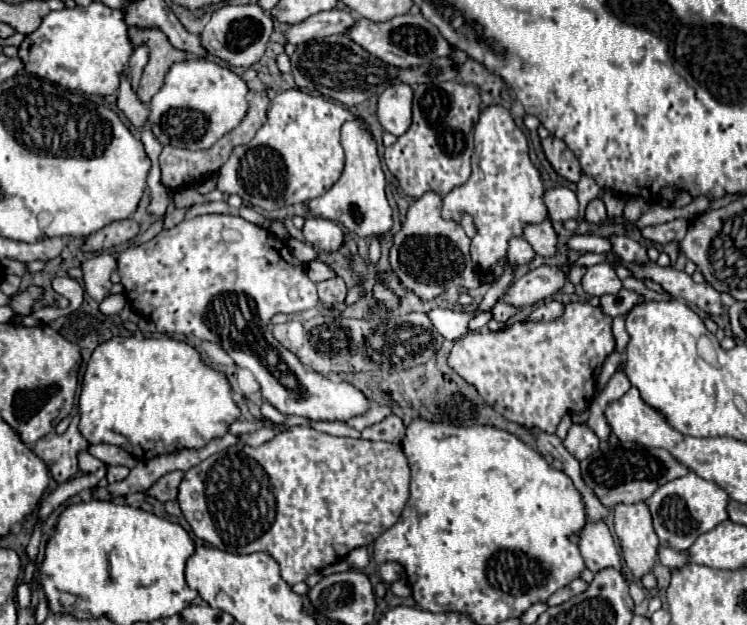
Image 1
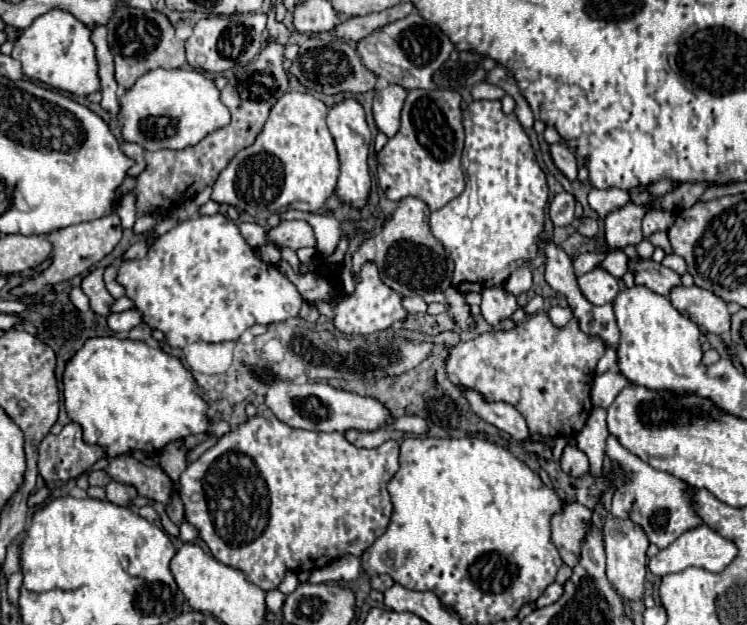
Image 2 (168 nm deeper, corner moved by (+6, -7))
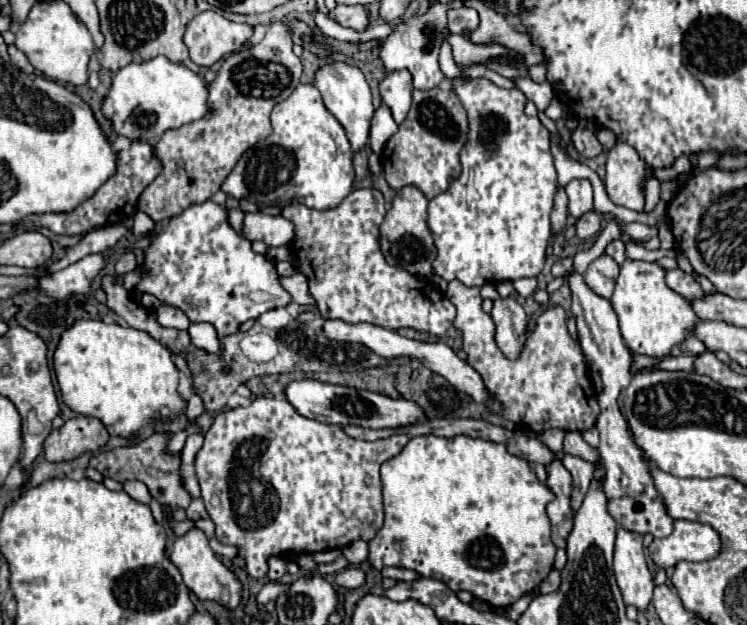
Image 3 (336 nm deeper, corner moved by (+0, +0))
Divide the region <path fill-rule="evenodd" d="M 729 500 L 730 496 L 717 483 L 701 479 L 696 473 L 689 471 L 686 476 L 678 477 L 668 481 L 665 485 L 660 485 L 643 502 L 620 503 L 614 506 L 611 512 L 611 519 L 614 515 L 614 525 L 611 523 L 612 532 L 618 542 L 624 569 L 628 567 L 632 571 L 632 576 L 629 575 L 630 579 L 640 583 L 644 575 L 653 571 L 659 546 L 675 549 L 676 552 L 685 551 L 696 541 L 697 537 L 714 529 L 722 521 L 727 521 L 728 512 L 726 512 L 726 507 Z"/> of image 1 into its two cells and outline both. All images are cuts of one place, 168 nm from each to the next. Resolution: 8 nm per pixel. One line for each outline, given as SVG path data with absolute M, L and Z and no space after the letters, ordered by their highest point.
M689 471L686 476L678 477L668 481L665 485L660 485L643 503L646 503L651 513L654 530L659 537L659 546L675 549L676 552L679 552L689 549L697 537L714 529L722 521L728 520L726 507L729 500L730 496L717 483L701 479L696 473Z
M642 501L632 504L620 503L613 507L611 519L614 515L614 525L611 523L613 536L615 536L624 569L628 567L632 571L630 579L641 582L642 577L651 573L655 566L659 537L653 526L652 516L646 503Z

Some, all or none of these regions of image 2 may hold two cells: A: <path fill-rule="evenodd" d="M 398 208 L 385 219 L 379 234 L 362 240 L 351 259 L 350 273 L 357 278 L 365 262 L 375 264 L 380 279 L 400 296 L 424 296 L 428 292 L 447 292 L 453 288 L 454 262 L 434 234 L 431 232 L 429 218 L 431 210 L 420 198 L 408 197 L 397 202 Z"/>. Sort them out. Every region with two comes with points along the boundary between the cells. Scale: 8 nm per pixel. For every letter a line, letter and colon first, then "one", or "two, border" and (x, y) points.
A: one

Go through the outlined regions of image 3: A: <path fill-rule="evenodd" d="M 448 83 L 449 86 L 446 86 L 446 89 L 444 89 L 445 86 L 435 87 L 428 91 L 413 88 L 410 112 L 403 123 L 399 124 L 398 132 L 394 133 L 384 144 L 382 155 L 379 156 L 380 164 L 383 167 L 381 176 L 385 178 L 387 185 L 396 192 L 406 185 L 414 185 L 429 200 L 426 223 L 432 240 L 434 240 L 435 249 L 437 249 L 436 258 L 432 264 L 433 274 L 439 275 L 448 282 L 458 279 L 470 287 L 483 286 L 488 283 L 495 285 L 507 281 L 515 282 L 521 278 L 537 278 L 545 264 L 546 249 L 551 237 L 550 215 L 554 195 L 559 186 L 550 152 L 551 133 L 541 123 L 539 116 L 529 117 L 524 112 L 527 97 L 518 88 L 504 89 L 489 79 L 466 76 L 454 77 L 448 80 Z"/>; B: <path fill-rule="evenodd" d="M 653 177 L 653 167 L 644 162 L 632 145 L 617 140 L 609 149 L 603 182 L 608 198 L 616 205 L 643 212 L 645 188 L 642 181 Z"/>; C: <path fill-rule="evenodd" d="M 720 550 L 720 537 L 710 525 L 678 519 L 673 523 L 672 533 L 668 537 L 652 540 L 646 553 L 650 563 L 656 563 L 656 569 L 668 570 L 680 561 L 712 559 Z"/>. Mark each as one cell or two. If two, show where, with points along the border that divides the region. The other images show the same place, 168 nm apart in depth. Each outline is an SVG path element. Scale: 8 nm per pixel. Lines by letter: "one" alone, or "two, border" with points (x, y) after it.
A: two, border (450, 86), (467, 118), (466, 136), (458, 154), (460, 170), (444, 190), (429, 200)
B: one
C: one

